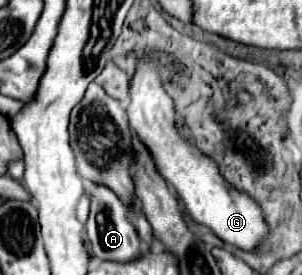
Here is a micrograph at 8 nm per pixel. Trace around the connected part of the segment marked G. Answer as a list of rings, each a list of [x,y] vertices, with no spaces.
[[[149,61],[139,65],[139,73],[131,79],[131,103],[127,117],[133,133],[147,147],[159,175],[171,185],[177,199],[183,203],[193,221],[209,227],[225,245],[233,245],[247,253],[257,253],[269,235],[269,225],[263,219],[261,205],[245,191],[231,187],[219,173],[217,163],[197,149],[177,127],[171,97],[159,85],[159,75]]]

